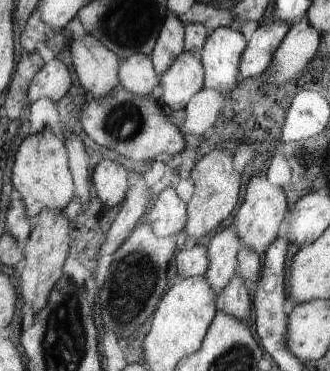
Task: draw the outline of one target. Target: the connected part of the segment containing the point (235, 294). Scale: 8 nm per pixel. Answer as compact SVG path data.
M235 275L229 285L217 295L217 311L223 311L243 323L249 321L249 311L251 311L251 299L249 299L249 287L247 283Z

